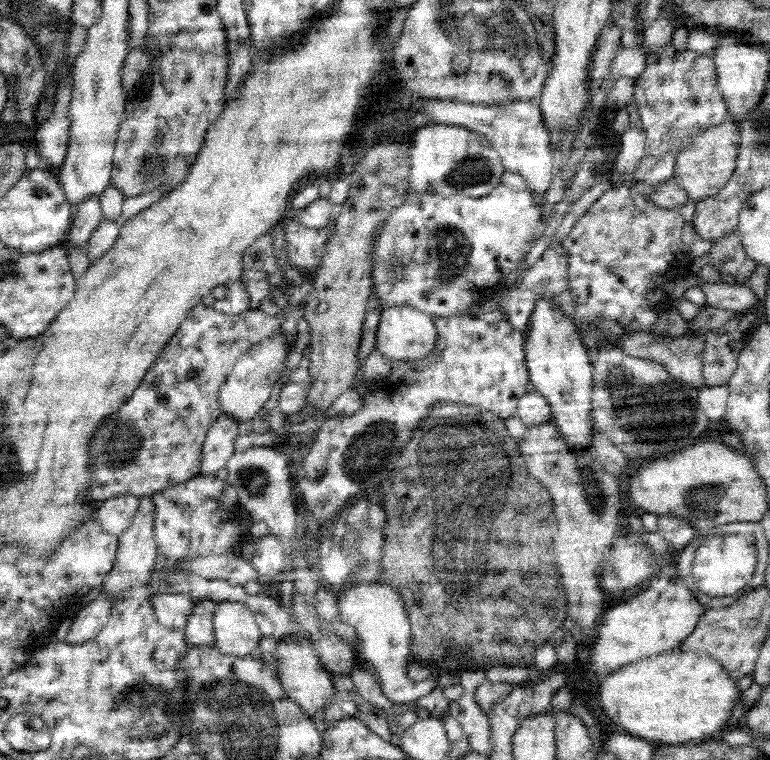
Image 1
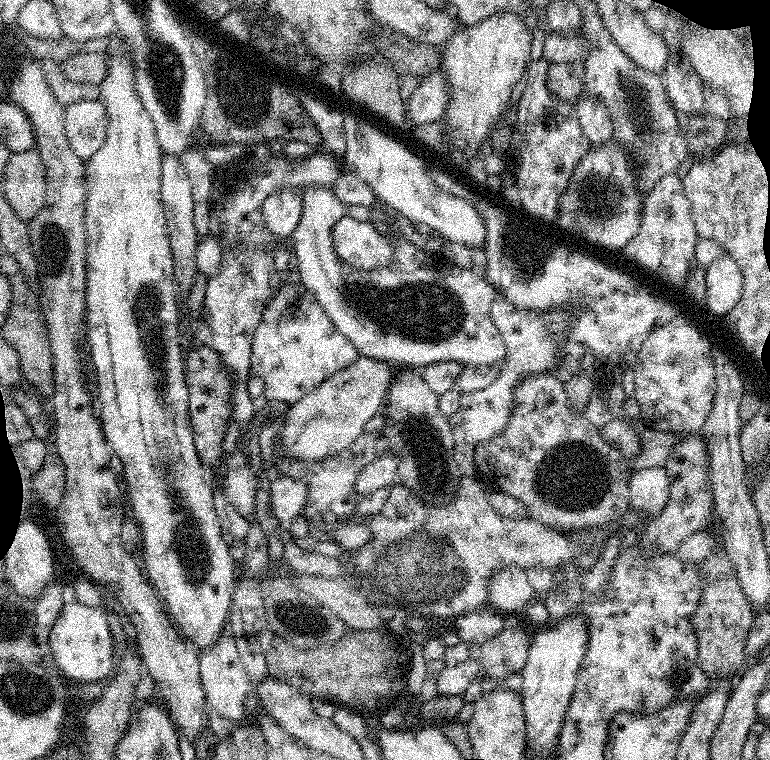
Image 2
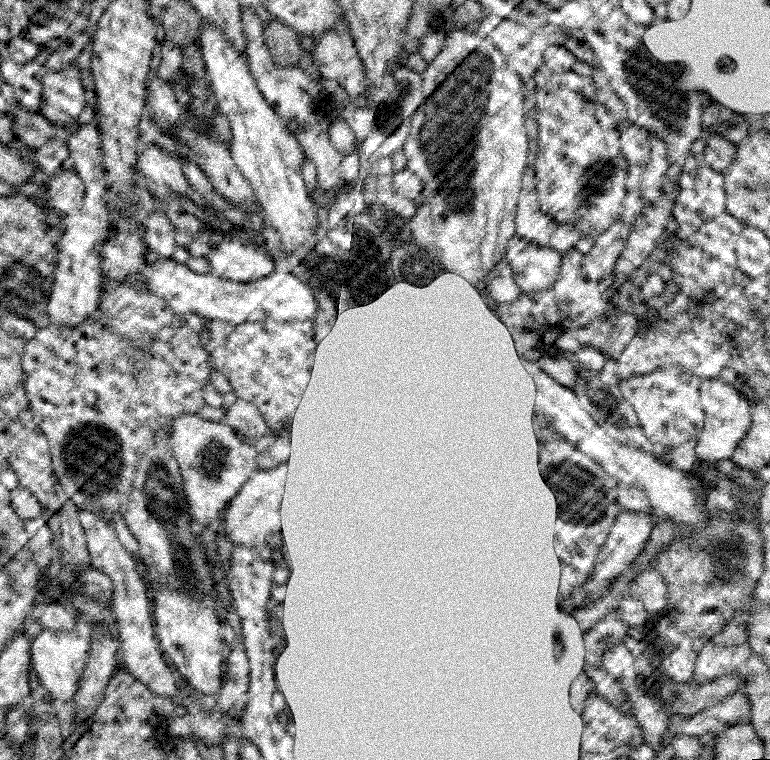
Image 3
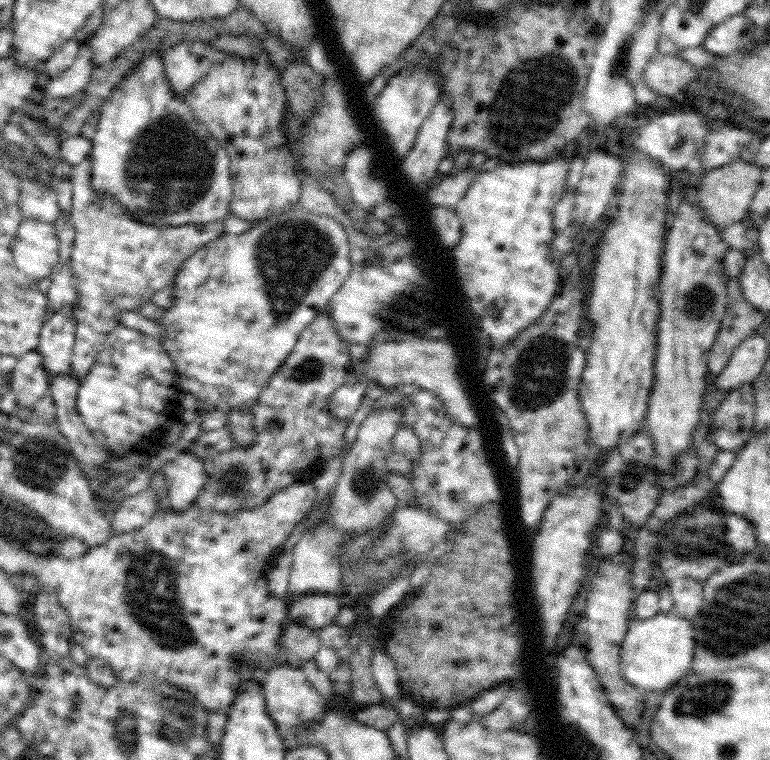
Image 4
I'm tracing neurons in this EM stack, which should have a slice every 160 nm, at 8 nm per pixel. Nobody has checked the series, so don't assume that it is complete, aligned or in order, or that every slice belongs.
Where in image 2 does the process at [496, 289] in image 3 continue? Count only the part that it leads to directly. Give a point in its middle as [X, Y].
[374, 151]

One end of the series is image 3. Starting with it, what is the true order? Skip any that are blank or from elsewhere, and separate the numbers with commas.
3, 2, 4, 1

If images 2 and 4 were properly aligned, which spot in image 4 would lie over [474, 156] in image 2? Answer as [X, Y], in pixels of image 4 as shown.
[314, 127]

